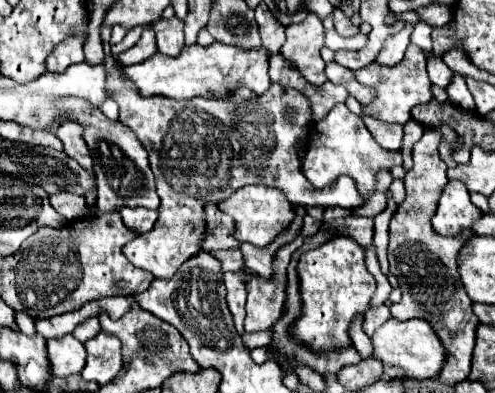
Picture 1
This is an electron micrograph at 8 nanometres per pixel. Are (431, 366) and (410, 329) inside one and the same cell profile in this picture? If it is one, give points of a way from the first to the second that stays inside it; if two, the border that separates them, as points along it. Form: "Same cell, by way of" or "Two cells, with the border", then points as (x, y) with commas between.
Same cell, by way of (425, 348)

